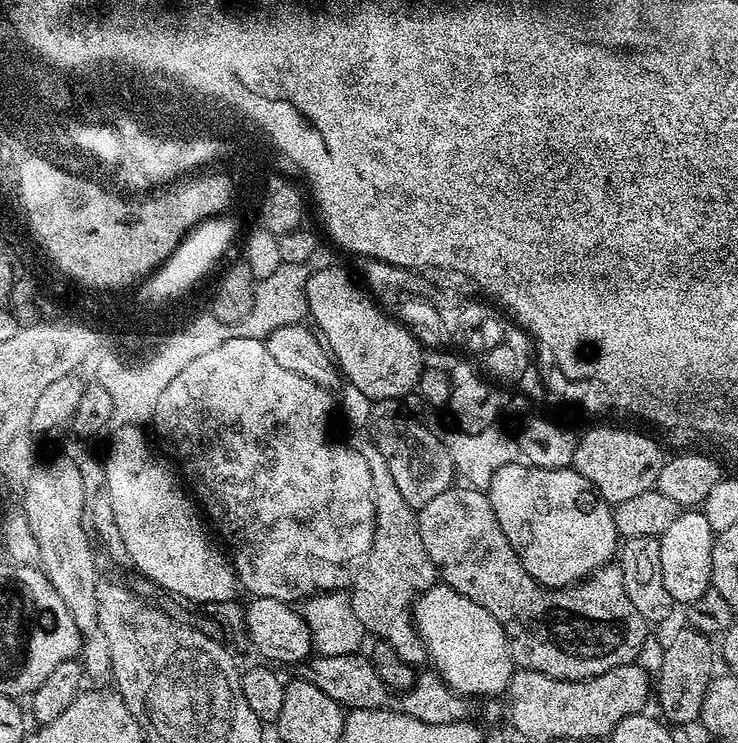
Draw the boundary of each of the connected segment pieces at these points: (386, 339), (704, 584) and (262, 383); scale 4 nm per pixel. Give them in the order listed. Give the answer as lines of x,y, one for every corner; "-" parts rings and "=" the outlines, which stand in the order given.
316,268
305,284
307,315
347,383
358,386
373,402
400,400
408,391
411,393
420,380
426,367
425,349
399,320
392,319
357,284
340,268
=
684,510
659,537
666,591
677,605
691,606
712,588
712,547
716,536
700,510
=
232,338
228,342
223,342
222,346
199,355
194,362
187,363
167,383
166,390
162,394
158,394
158,406
150,421
151,427
156,427
156,432
164,439
165,446
172,451
173,458
180,463
179,475
183,477
186,484
188,479
187,487
194,493
203,515
209,521
212,519
216,523
221,538
228,543
226,552
231,559
232,567
236,570
239,587
243,591
245,588
246,591
252,592
248,594
253,597
265,596
300,602
321,592
338,592
347,589
353,579
354,569
368,555
372,545
376,529
376,507
372,489
373,465
364,461
362,453
355,452
354,449
332,440
332,432
328,429
328,419
332,416
332,408
334,412
334,396
332,395
329,389
310,382
310,378
302,378
302,374
294,374
294,370
286,370
283,366
278,366
278,362
270,358
270,352
266,350
264,340
254,338

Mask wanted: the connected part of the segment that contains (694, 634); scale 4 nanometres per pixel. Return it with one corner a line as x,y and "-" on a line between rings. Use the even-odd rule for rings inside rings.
684,627
664,646
663,662
657,671
658,704
661,717
671,725
699,721
707,686
714,674
711,639
691,627

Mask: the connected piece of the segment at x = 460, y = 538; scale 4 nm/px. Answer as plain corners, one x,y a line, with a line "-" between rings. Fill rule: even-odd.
471,486
463,487
447,488
445,492
437,494
430,502
426,502
426,506
418,509
416,518
418,534
422,534
422,546
426,546
426,554
430,554
430,562
436,568
439,579
443,583
449,584
454,590
458,590
458,594
470,598
470,602
478,602
478,606
490,610
490,614
494,614
494,618
498,618
498,622
510,642
513,661
520,668
529,668
538,674
546,674
550,678
558,678
559,680
588,680
592,676
606,674
606,670
614,670
620,664
633,663
640,655
644,640
650,636
650,625
647,620
642,618
642,614
638,614
638,610
634,610
634,606
630,603
630,598
626,595
626,586
619,563
613,562
601,568
600,571
592,573
588,579
581,580
579,584
573,584
570,588
548,588
545,584
539,584
537,580
530,578
530,574
522,566
518,554
514,554
514,546
510,546
506,534
502,534
502,526
498,526
498,518
494,518
494,510
490,506
487,495
481,489

